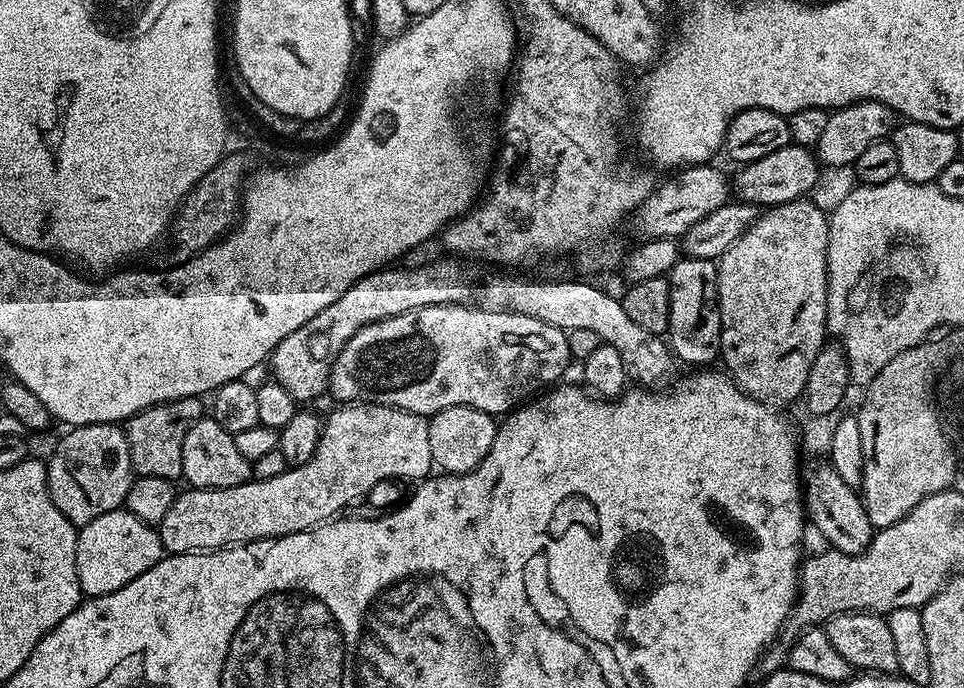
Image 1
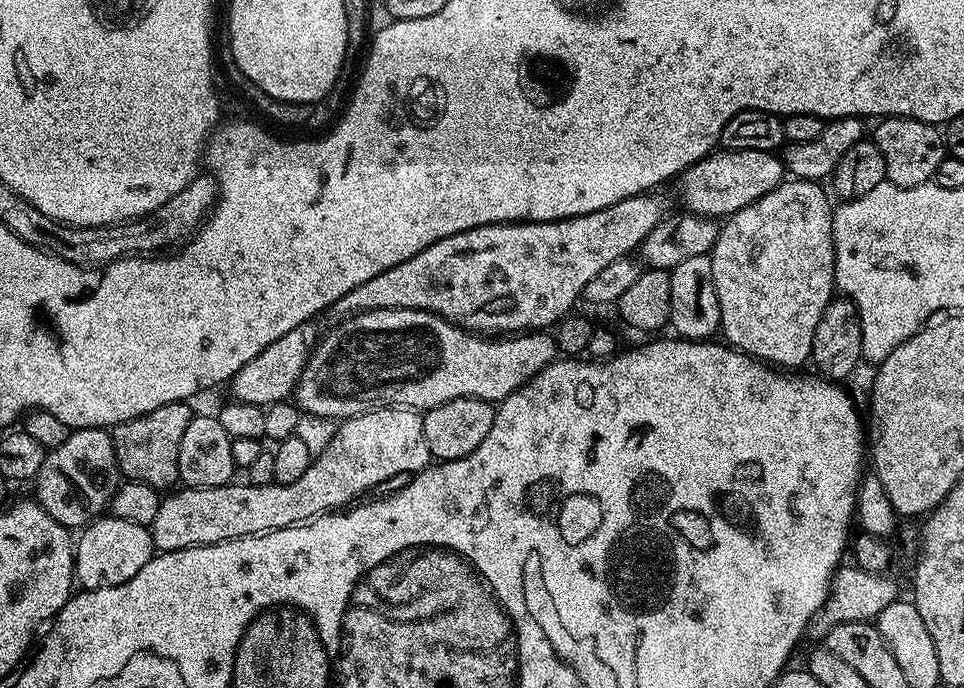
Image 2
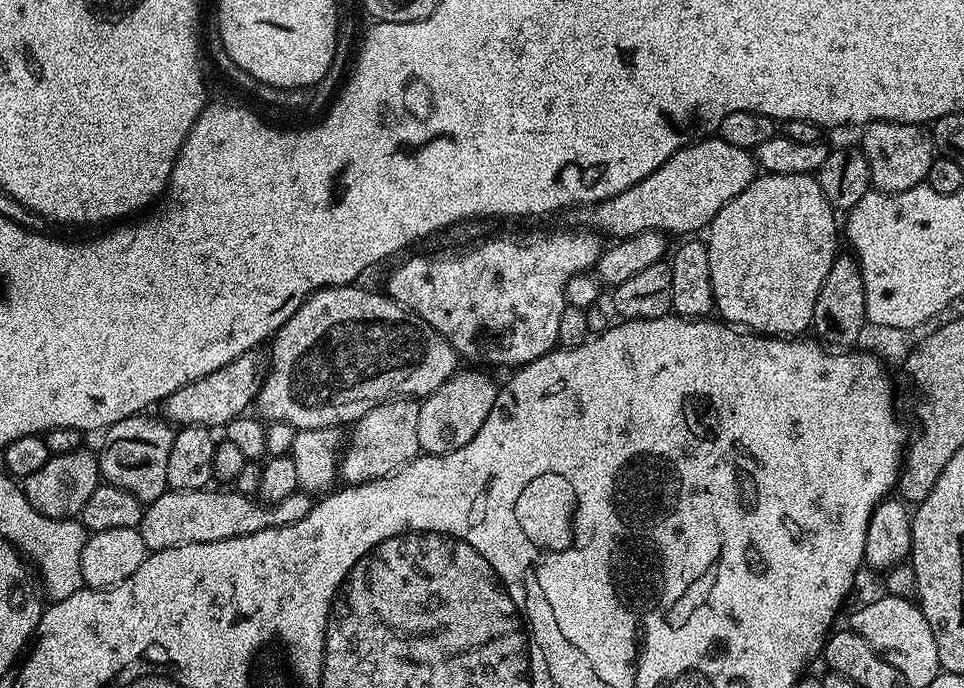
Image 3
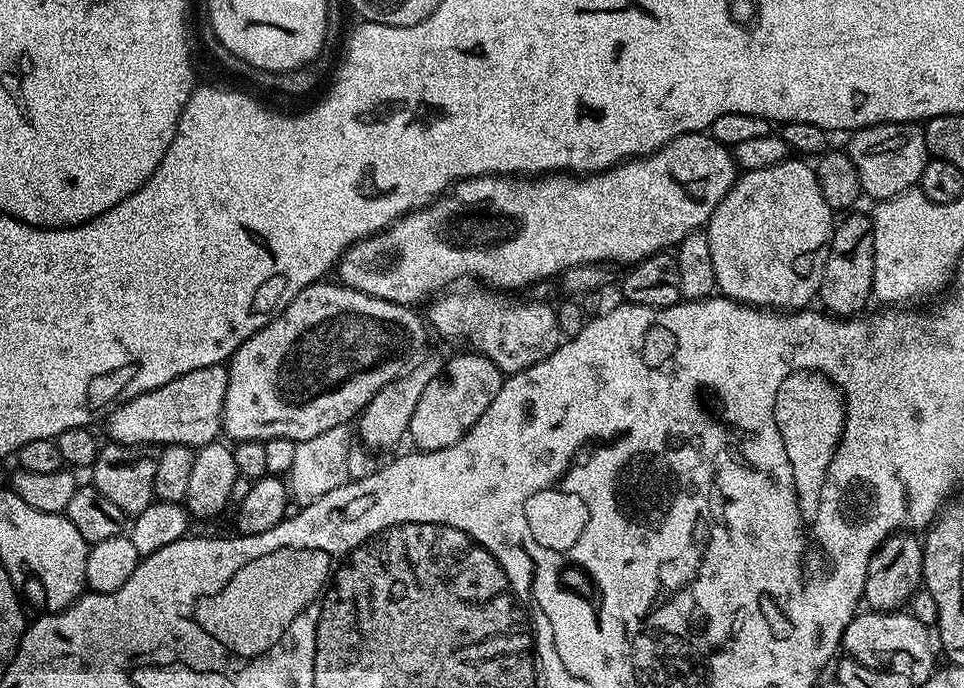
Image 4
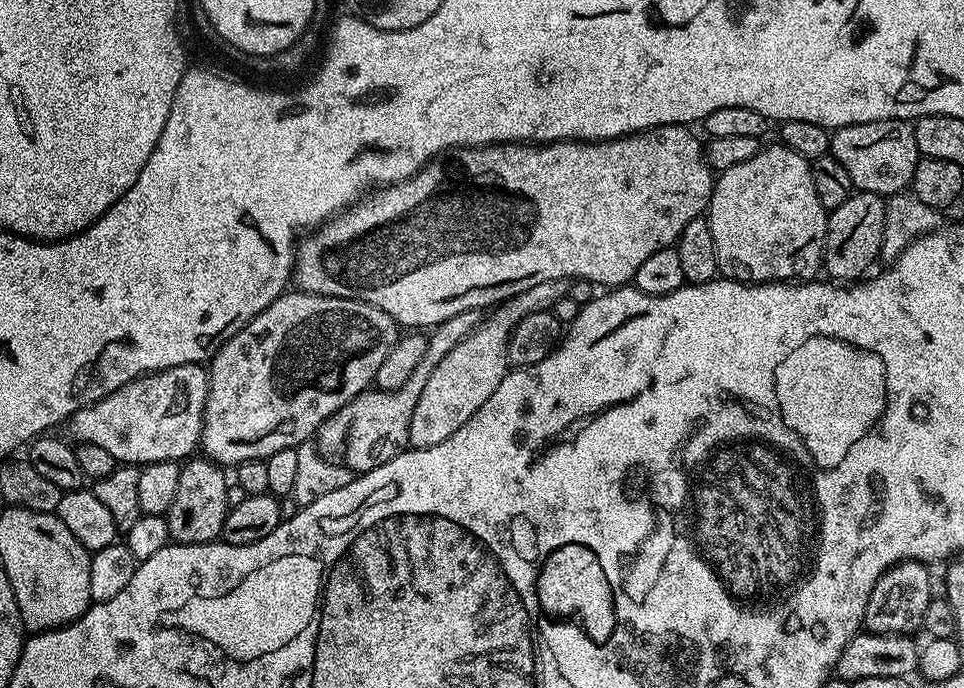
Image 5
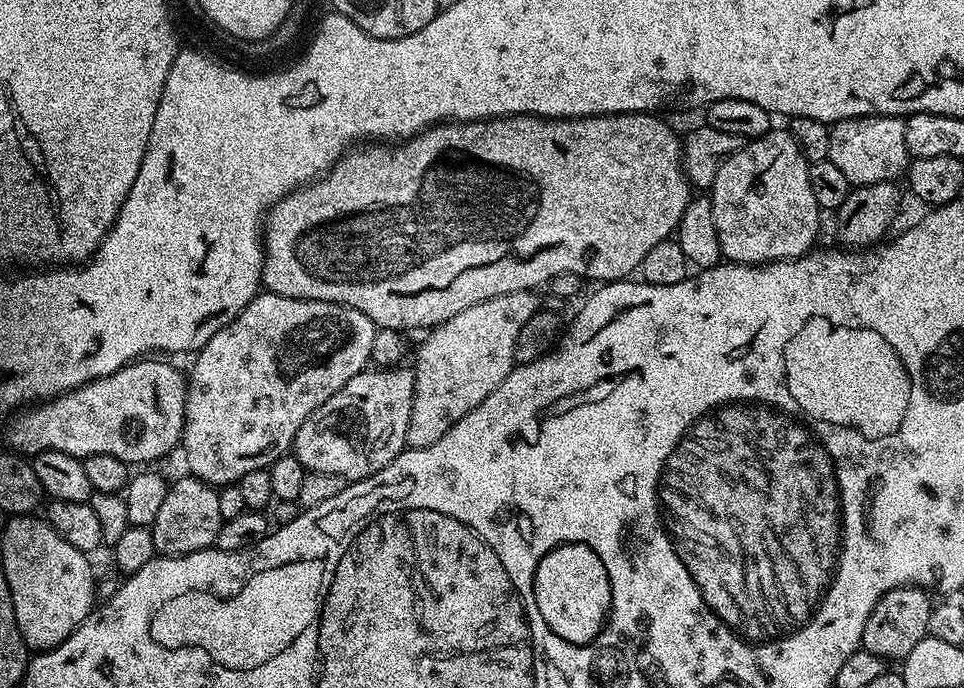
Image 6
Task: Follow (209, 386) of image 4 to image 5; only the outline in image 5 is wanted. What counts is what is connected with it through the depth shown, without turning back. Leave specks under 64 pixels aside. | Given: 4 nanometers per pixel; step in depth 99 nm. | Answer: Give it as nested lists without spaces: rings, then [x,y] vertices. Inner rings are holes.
[[[203,363],[170,366],[161,372],[149,372],[137,380],[126,382],[117,392],[77,410],[67,421],[67,435],[81,444],[92,443],[108,450],[124,466],[143,466],[163,460],[183,462],[200,448],[207,397],[208,369]]]

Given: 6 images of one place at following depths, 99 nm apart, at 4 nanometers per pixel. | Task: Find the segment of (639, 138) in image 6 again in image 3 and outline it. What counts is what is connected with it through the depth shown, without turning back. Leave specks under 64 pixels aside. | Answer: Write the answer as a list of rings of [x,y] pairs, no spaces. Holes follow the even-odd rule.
[[[701,138],[678,149],[654,174],[630,186],[630,190],[622,190],[622,194],[614,194],[614,198],[595,205],[591,209],[591,227],[616,240],[643,232],[700,234],[707,229],[714,214],[730,198],[738,198],[757,175],[756,157],[749,149],[730,146],[730,142],[719,138]]]

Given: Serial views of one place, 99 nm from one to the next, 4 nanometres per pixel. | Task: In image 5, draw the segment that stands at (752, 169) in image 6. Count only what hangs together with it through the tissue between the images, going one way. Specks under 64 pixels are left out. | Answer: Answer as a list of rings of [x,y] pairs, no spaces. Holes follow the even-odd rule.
[[[773,142],[769,148],[761,147],[754,158],[746,158],[746,162],[738,162],[738,166],[719,173],[712,185],[706,219],[710,234],[714,234],[717,273],[723,279],[741,280],[743,284],[811,281],[824,262],[828,214],[829,209],[818,202],[810,161],[779,142]]]

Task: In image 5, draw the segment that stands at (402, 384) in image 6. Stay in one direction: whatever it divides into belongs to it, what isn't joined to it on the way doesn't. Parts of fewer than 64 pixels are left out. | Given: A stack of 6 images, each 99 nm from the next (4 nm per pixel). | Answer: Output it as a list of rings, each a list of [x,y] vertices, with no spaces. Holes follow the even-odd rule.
[[[472,309],[448,318],[437,324],[429,333],[426,353],[422,361],[408,377],[404,386],[396,391],[382,391],[377,388],[356,396],[323,423],[316,435],[316,445],[329,459],[339,460],[355,473],[369,472],[395,458],[409,447],[410,418],[418,404],[422,389],[430,380],[434,367],[442,362],[462,339],[479,328],[484,314],[481,309]]]

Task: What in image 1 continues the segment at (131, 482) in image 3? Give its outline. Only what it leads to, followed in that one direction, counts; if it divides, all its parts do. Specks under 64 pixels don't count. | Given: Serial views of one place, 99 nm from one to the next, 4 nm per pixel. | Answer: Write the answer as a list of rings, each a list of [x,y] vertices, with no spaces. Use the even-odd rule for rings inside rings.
[[[195,396],[178,398],[168,404],[156,404],[153,408],[142,410],[123,425],[124,433],[130,446],[130,462],[136,476],[166,478],[176,482],[182,477],[182,442],[186,430],[194,426],[205,415],[206,408]]]

